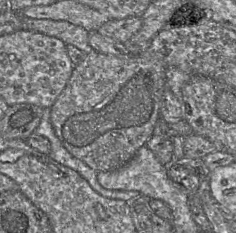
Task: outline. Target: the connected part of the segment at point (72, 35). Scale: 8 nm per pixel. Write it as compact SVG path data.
M22 16L24 29L37 31L62 40L66 45L73 45L86 54L93 51L89 44L89 31L68 21L34 19Z

